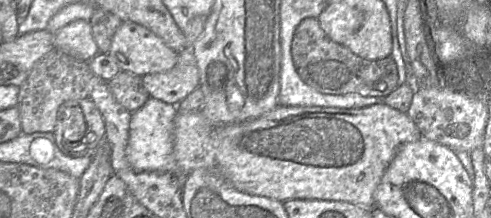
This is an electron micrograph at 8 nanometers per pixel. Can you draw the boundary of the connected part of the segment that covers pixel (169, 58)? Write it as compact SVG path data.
M122 21L110 45L108 55L121 71L142 77L172 69L178 53L151 30L132 21Z

